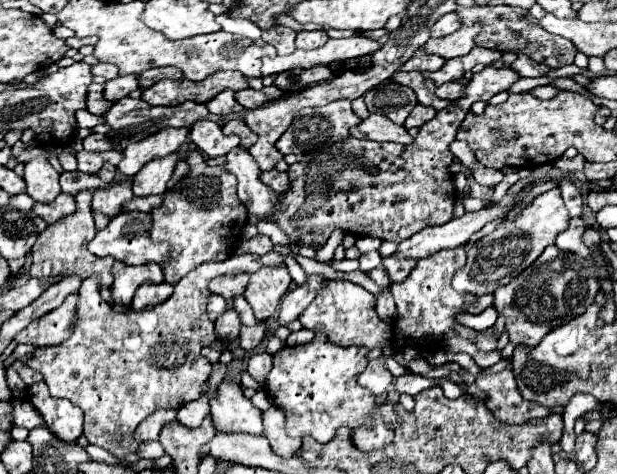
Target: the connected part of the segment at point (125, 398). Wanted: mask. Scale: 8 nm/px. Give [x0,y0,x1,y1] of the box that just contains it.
[27,250,283,458]

